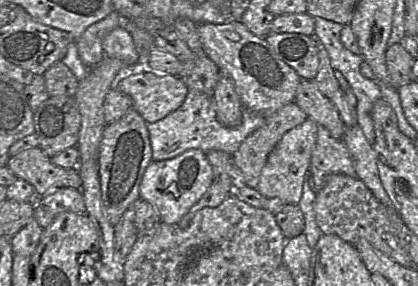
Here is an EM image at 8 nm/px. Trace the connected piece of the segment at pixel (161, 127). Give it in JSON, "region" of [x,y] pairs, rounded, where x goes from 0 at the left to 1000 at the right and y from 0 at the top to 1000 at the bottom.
{"region":[[[455,311],[431,374],[390,416],[352,434],[364,563],[411,556],[452,521],[478,521],[490,535],[526,524],[555,542],[600,465],[632,437],[634,423],[634,402],[581,371],[577,434],[553,448],[538,444],[517,413],[514,367],[505,339]]]}

